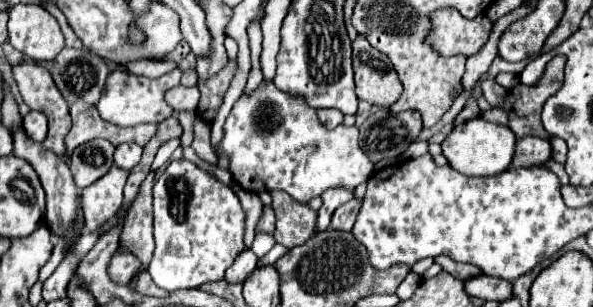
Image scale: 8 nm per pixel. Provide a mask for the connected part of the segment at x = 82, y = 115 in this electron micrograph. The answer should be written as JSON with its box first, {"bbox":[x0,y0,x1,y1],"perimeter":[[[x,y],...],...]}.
{"bbox":[65,101,157,155],"perimeter":[[[77,101],[75,105],[69,107],[69,113],[73,117],[73,127],[69,131],[69,135],[65,137],[65,145],[67,145],[67,155],[73,153],[75,147],[79,147],[81,143],[87,143],[91,139],[107,139],[111,141],[115,147],[121,143],[137,143],[137,145],[145,145],[153,135],[155,135],[155,127],[157,125],[135,125],[135,127],[117,127],[113,123],[107,123],[99,117],[97,109],[93,105],[83,105],[83,101]]]}

